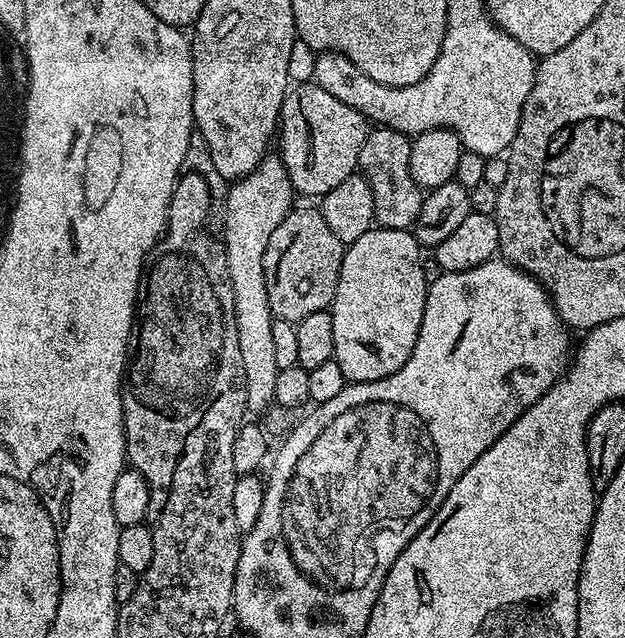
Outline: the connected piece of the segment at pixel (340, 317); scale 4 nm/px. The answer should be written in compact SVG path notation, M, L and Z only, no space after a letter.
M373 226L369 232L362 234L362 238L345 247L342 270L338 274L338 290L330 309L334 322L334 359L338 366L342 366L345 381L365 384L381 380L402 370L410 354L414 354L430 283L430 276L424 273L420 255L422 249L419 242L406 228L394 230Z

